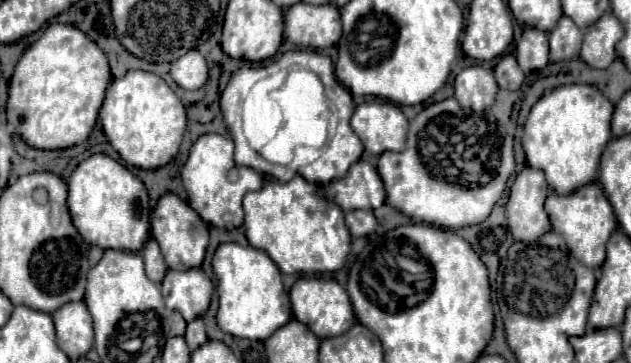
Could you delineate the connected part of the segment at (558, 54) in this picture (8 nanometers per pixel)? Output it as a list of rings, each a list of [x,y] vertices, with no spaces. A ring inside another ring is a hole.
[[[562,17],[548,33],[550,39],[550,61],[570,61],[576,59],[580,53],[580,41],[584,39],[582,29],[570,17]]]

